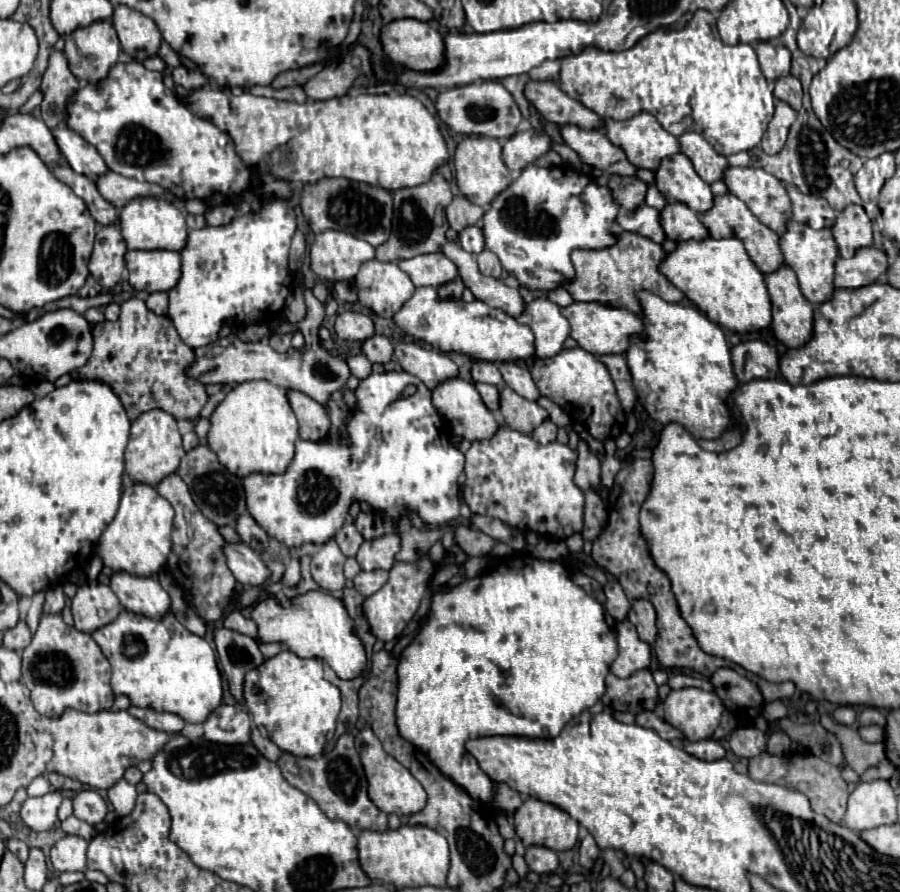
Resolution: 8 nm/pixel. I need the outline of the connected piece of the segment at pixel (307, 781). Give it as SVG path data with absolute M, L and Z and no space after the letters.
M342 734L336 742L334 750L328 752L326 756L300 758L300 756L284 752L278 760L278 766L284 774L284 778L294 788L298 788L306 796L310 796L330 820L342 820L354 830L384 832L388 828L388 816L384 812L380 812L368 798L366 776L364 776L364 770L360 764L360 756L354 748L354 736L352 734Z

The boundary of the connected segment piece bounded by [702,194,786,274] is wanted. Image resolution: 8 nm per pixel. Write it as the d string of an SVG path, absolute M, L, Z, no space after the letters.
M724 194L724 196L716 196L714 198L714 208L704 212L702 216L702 222L704 226L710 230L710 236L712 238L740 238L750 254L750 258L756 262L758 270L764 272L764 274L772 274L776 272L778 268L782 268L786 262L784 262L784 254L780 250L780 236L770 230L768 226L764 226L750 210L748 206L736 198L734 194Z

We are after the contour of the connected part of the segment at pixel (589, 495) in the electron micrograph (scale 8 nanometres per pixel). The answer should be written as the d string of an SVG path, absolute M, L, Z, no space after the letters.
M586 490L584 496L586 496L586 508L584 508L582 536L584 536L584 540L592 542L592 540L596 540L600 536L608 514L606 514L606 506L604 506L602 496L596 490Z

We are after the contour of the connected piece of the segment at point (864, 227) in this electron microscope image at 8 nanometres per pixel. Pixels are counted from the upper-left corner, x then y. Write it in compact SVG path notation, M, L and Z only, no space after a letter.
M848 206L838 214L832 234L842 258L852 258L856 250L872 246L872 220L862 206Z

